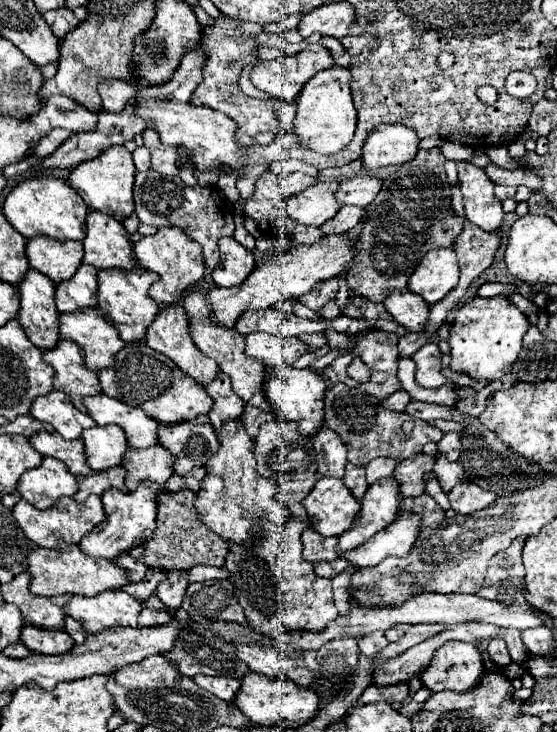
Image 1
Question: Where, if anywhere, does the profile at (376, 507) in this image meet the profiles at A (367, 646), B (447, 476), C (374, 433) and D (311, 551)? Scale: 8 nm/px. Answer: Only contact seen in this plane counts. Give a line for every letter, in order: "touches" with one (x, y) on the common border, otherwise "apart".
A: apart
B: apart
C: apart
D: touches (336, 548)

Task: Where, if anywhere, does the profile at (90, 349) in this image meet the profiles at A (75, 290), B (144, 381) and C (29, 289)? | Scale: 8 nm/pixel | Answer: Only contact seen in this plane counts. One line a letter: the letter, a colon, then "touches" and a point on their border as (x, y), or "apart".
A: touches (79, 309)
B: touches (114, 360)
C: touches (58, 326)

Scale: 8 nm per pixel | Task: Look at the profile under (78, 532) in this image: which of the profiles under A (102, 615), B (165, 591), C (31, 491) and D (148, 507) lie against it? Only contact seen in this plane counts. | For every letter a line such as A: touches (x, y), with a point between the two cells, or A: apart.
A: apart
B: apart
C: touches (46, 508)
D: touches (99, 523)

